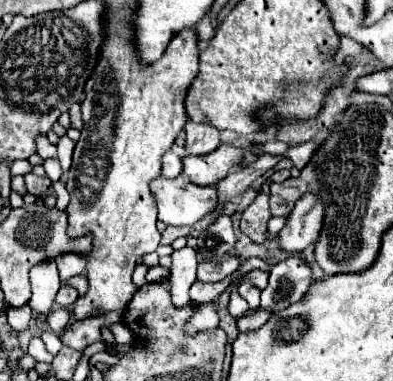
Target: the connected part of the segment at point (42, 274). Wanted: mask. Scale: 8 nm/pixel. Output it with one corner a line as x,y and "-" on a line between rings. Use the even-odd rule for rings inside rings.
55,261
37,263
29,271
29,281
31,281
31,291
33,291
33,295
29,299
29,307
39,315
47,315
51,311
51,305
55,301
59,287
61,287

